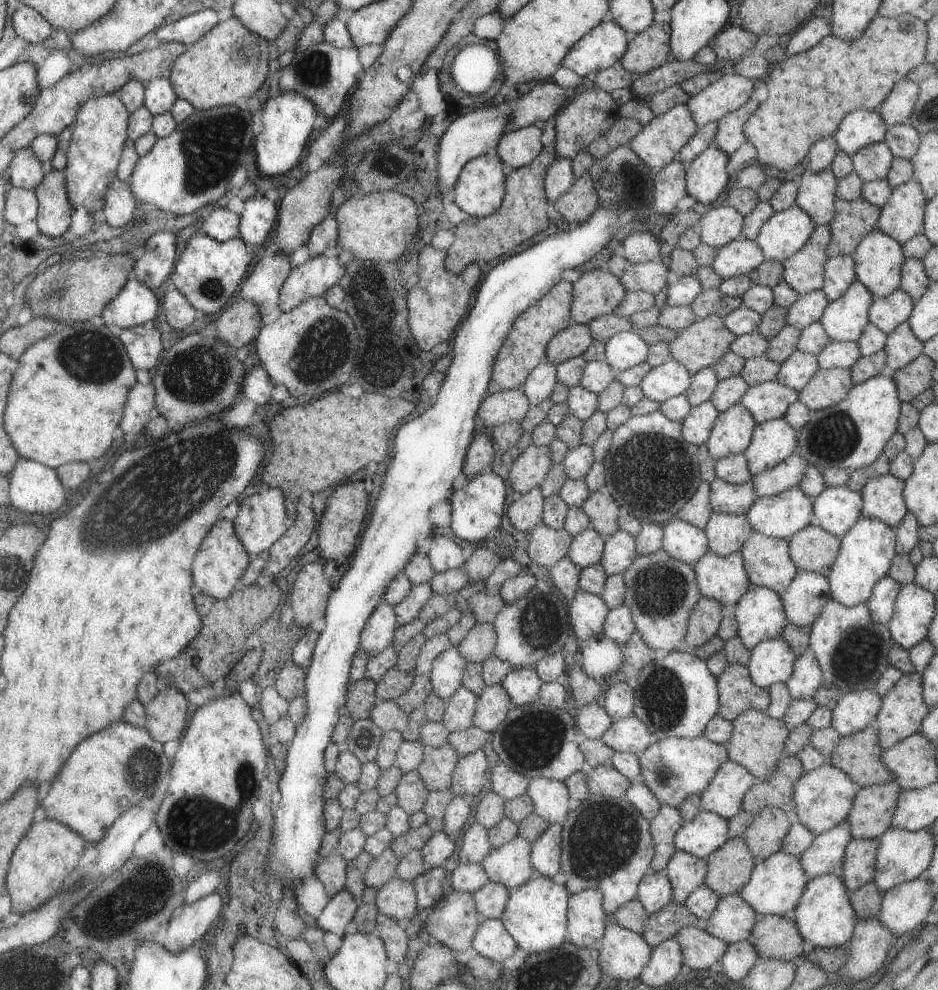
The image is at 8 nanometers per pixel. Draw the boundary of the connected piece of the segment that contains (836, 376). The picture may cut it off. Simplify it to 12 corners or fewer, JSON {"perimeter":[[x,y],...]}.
{"perimeter":[[850,368],[818,369],[796,400],[817,411],[843,400]]}

